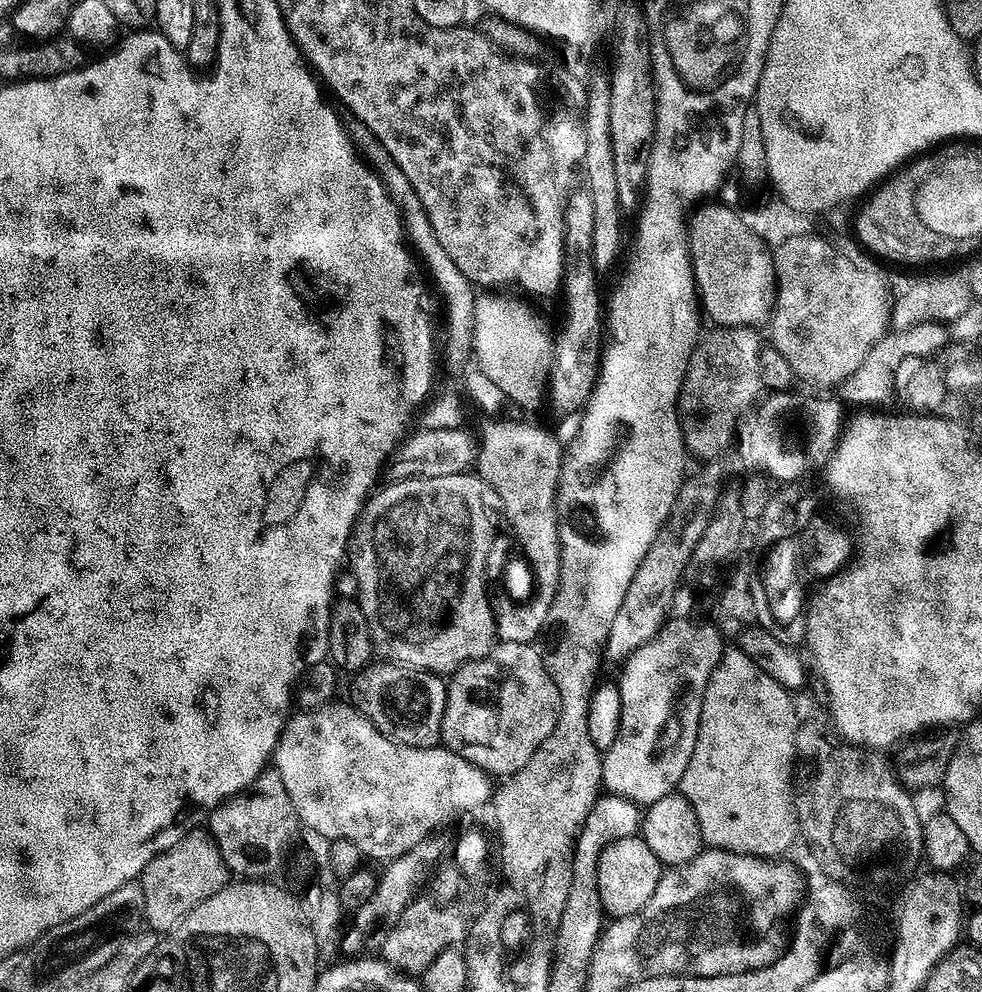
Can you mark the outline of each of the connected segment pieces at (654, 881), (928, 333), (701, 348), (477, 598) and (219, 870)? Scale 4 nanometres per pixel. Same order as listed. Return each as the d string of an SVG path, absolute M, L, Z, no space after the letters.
M627 836L618 838L618 842L610 842L602 850L598 858L598 898L601 909L609 917L638 914L646 902L650 902L650 894L654 894L654 886L658 886L662 865L654 850L646 846L643 836Z
M915 324L909 328L892 330L862 358L858 370L849 376L838 388L838 394L848 404L856 406L888 406L897 399L895 390L895 370L900 362L914 355L933 356L940 348L950 343L950 328L946 324Z
M719 326L705 331L701 335L696 349L688 363L684 381L680 387L678 411L680 414L680 433L684 439L684 451L689 457L700 462L716 462L716 459L733 447L734 437L738 432L744 411L751 409L761 395L760 375L758 374L758 354L762 347L760 332L754 328L722 328Z
M471 471L458 474L446 474L446 478L414 478L413 480L397 480L385 483L385 488L373 491L360 507L356 515L356 524L348 537L346 564L352 567L352 576L356 579L355 599L362 614L365 615L369 638L377 657L394 664L407 664L409 668L422 668L425 672L451 674L466 662L477 660L487 654L493 644L497 643L496 616L490 599L490 588L484 578L486 574L486 554L490 554L494 543L492 537L492 512L484 501L492 496L492 488L479 475Z
M185 831L184 837L162 854L158 854L144 868L138 882L142 886L144 918L147 927L157 934L167 934L181 924L210 894L218 894L229 883L230 873L218 846L207 831Z

